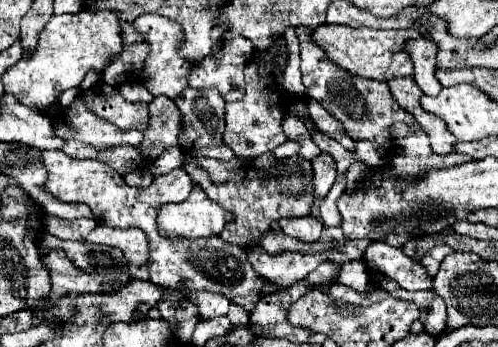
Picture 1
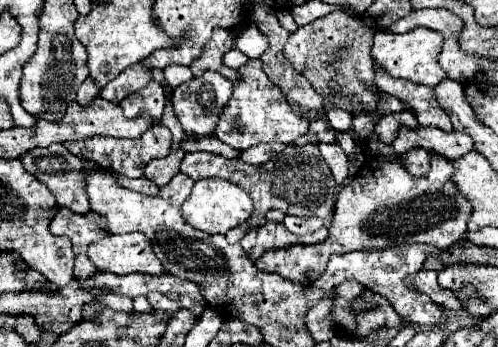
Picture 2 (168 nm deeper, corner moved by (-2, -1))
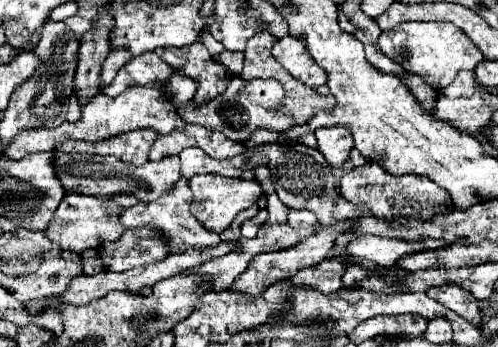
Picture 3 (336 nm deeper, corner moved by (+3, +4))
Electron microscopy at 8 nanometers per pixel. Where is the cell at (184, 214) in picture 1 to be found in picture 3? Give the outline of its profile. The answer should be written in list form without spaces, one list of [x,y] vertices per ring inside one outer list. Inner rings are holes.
[[[196,175],[188,183],[190,183],[190,189],[194,193],[194,201],[190,205],[190,211],[206,229],[210,229],[214,233],[222,233],[224,229],[228,229],[230,223],[234,221],[234,217],[242,209],[256,205],[258,199],[264,195],[264,189],[258,181],[230,179],[230,177],[220,177],[220,175]]]

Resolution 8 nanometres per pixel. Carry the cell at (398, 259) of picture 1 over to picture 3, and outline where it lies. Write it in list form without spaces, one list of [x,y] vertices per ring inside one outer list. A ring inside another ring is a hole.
[[[440,285],[440,287],[432,287],[430,291],[426,291],[428,297],[432,297],[434,301],[442,303],[444,307],[452,309],[456,315],[464,317],[466,321],[480,325],[482,323],[482,311],[478,307],[478,301],[474,297],[470,297],[470,293],[466,293],[464,289],[460,289],[458,285]]]

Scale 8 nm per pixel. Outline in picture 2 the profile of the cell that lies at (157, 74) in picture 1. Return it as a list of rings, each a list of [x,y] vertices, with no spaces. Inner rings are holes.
[[[169,64],[167,68],[163,68],[163,74],[165,74],[165,82],[169,88],[175,88],[193,78],[191,70],[187,66],[179,66],[179,64]]]

